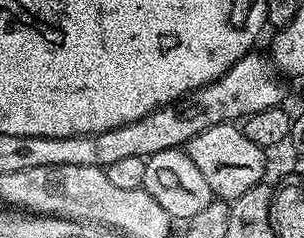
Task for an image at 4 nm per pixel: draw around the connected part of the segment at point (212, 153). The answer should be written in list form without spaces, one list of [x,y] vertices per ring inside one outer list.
[[[237,124],[217,125],[208,127],[208,131],[200,131],[200,135],[196,135],[184,146],[184,151],[192,163],[200,167],[215,198],[229,203],[244,195],[244,191],[252,191],[252,187],[263,184],[267,154],[256,143],[252,143],[245,128]]]

